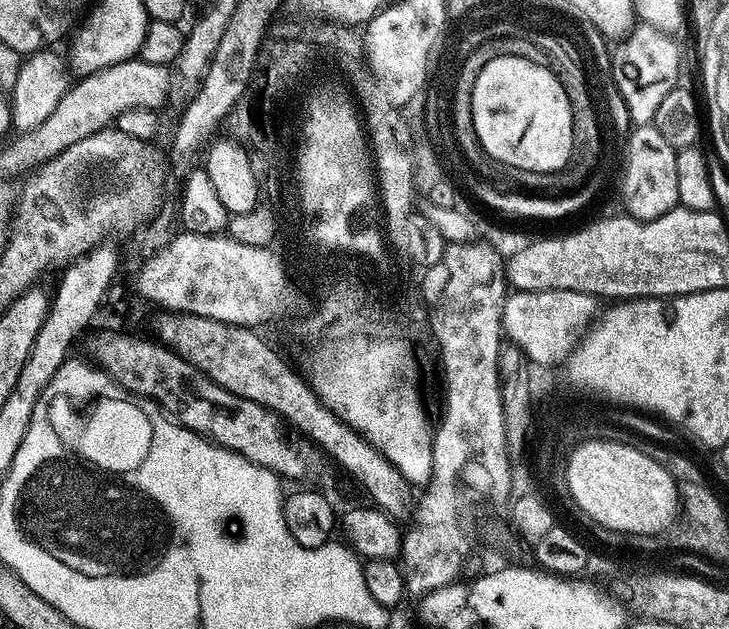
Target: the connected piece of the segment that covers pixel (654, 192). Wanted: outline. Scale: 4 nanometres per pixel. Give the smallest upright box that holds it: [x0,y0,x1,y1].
[620,126,680,220]

